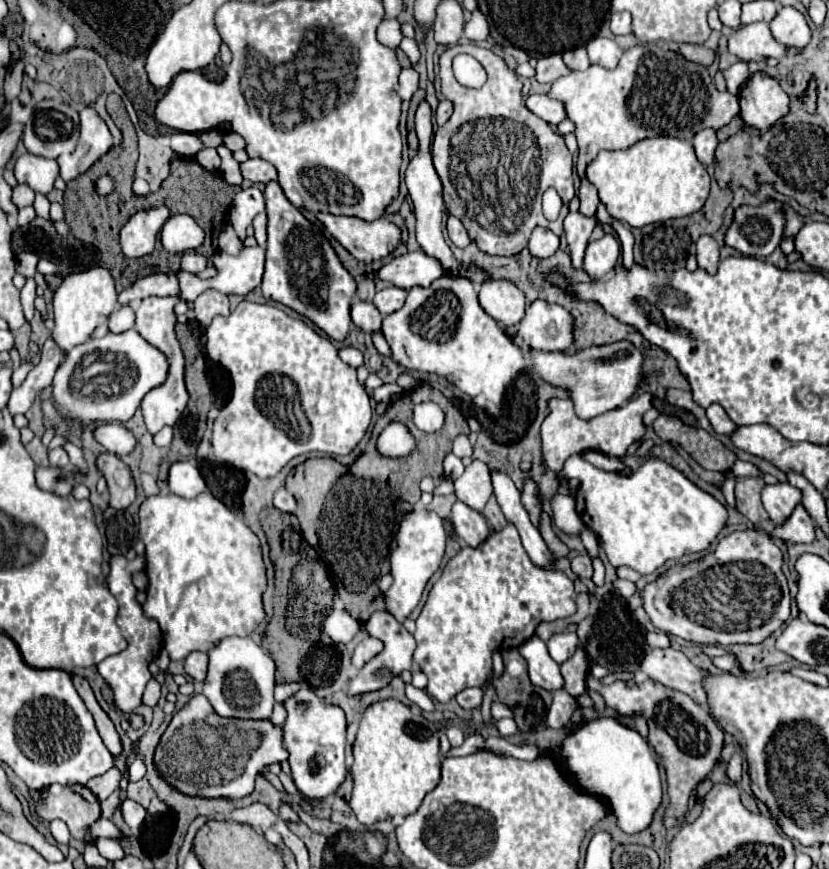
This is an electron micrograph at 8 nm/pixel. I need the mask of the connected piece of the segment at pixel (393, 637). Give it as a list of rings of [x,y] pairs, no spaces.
[[[375,612],[369,622],[365,622],[365,628],[371,636],[379,638],[385,642],[385,648],[381,654],[377,654],[375,658],[371,658],[355,678],[351,678],[347,694],[349,696],[359,696],[359,694],[367,694],[367,692],[375,692],[385,688],[395,676],[399,676],[403,670],[411,670],[413,664],[413,652],[415,652],[415,638],[403,628],[401,622],[397,622],[389,612]]]

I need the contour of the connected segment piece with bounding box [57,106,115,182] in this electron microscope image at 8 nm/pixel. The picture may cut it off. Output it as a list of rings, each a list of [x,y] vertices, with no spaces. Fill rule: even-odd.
[[[87,106],[81,112],[81,136],[75,152],[65,158],[57,158],[61,178],[65,182],[75,180],[83,172],[87,172],[101,156],[105,156],[105,152],[109,152],[109,148],[113,146],[113,136],[107,124],[91,106]]]

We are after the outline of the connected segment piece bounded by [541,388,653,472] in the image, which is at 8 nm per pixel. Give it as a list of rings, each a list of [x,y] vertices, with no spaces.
[[[641,388],[639,394],[635,394],[625,406],[609,410],[601,416],[595,416],[591,420],[581,420],[577,418],[575,410],[573,410],[573,402],[567,400],[551,400],[551,414],[545,418],[543,426],[541,426],[541,440],[543,440],[543,460],[545,464],[553,470],[559,472],[563,462],[579,452],[587,452],[587,450],[595,450],[595,452],[605,452],[609,456],[625,456],[627,448],[641,440],[645,434],[645,426],[643,426],[643,414],[651,408],[651,394]]]

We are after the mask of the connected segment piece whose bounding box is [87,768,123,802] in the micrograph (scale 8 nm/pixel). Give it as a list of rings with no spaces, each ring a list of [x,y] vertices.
[[[111,768],[109,772],[105,772],[103,776],[95,776],[87,782],[87,788],[103,802],[105,798],[109,798],[117,788],[119,782],[123,778],[123,768]]]

